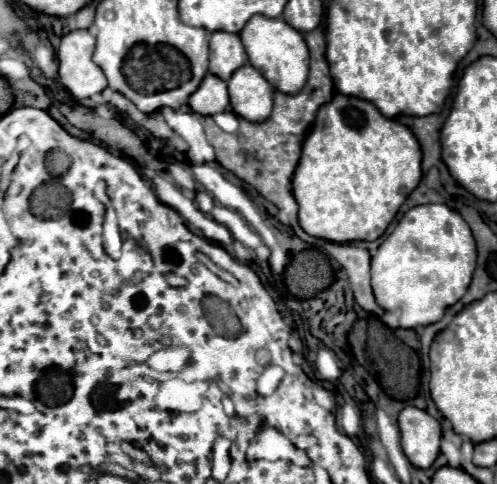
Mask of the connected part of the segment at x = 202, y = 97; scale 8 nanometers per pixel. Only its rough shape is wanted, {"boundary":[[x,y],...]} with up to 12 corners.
{"boundary":[[206,74],[190,96],[190,108],[202,116],[228,110],[226,82]]}

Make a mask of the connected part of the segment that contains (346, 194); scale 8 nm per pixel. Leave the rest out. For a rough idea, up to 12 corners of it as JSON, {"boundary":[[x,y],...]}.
{"boundary":[[336,94],[292,178],[306,234],[378,240],[422,178],[410,128]]}

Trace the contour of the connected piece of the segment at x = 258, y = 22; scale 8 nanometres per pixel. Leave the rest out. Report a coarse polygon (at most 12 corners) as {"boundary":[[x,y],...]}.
{"boundary":[[256,14],[240,32],[250,64],[276,90],[300,92],[310,56],[282,18]]}

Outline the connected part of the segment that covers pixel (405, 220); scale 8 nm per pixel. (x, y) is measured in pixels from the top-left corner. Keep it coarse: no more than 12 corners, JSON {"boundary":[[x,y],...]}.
{"boundary":[[446,204],[408,210],[370,264],[400,328],[470,286],[476,244]]}

